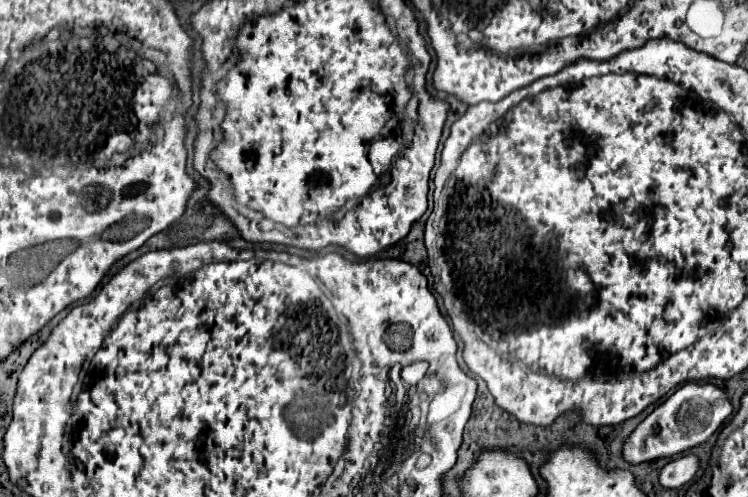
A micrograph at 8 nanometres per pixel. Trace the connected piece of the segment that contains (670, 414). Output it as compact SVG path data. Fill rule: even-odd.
M688 382L678 388L666 402L662 402L624 442L624 458L632 464L644 460L658 460L666 456L674 456L678 452L690 450L702 442L706 442L718 426L722 426L732 416L732 402L724 388L714 384L696 384Z

